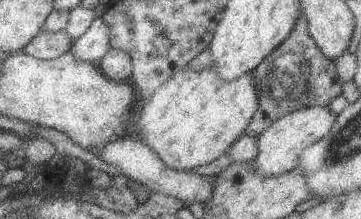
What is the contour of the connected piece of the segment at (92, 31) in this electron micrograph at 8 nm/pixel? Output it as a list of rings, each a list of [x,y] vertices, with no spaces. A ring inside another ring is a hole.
[[[102,17],[95,19],[84,35],[81,35],[71,47],[71,53],[77,61],[97,63],[110,49],[109,25]]]

